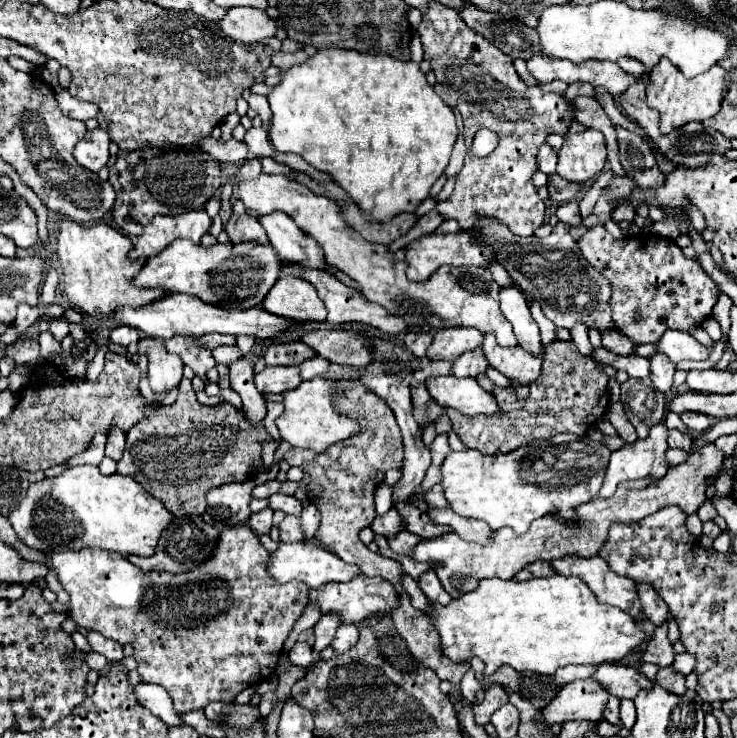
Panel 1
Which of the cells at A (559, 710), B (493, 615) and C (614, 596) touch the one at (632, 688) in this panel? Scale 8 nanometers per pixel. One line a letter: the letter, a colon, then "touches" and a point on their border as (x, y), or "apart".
A: touches (603, 685)
B: touches (605, 662)
C: apart

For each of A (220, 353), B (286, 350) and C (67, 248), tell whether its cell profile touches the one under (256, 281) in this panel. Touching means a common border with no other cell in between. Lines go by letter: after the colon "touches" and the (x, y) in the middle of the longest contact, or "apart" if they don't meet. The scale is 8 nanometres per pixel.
A: apart
B: apart
C: touches (147, 286)

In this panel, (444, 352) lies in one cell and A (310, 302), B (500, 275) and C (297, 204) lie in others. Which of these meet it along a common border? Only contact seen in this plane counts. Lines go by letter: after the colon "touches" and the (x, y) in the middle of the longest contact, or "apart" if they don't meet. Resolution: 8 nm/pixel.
A: apart
B: apart
C: touches (462, 326)

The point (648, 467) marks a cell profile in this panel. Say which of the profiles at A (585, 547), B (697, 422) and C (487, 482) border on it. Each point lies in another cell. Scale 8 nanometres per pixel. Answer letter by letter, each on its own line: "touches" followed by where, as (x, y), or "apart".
A: touches (634, 479)
B: apart
C: touches (604, 473)

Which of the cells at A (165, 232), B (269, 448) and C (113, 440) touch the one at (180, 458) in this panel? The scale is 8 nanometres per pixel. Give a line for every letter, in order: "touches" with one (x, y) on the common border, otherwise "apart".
A: apart
B: touches (261, 446)
C: touches (124, 447)

